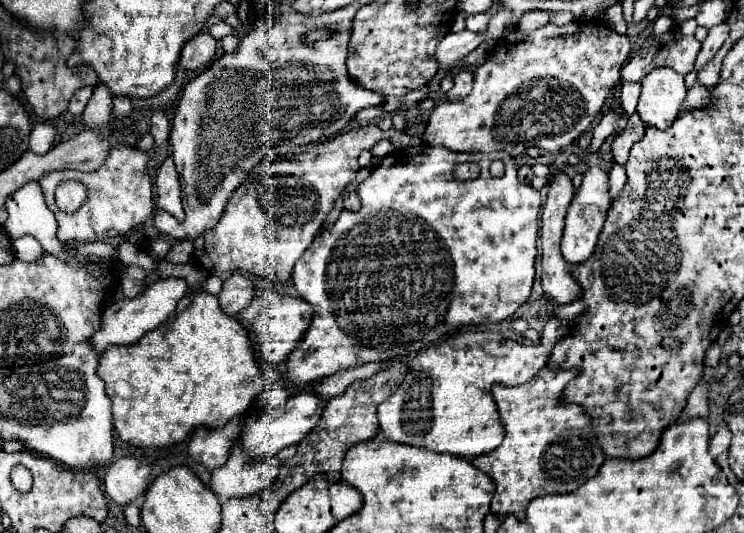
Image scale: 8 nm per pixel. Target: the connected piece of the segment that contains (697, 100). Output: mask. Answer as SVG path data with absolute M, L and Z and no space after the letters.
M698 82L694 86L690 86L682 108L698 110L698 108L708 108L708 106L712 106L712 92L706 86L698 84Z

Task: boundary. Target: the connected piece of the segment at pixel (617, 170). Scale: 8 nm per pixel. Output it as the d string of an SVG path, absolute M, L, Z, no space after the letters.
M614 164L610 170L610 196L616 198L626 184L626 170L620 164Z

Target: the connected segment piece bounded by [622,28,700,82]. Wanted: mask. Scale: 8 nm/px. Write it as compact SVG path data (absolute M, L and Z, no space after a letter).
M676 28L668 30L660 38L654 38L650 34L642 48L622 68L622 80L640 82L648 72L662 66L668 66L686 76L694 70L698 52L700 42L694 36L684 36Z

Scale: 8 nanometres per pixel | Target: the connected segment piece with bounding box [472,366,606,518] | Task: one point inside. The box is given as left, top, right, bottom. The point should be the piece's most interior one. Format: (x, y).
(549, 447)

